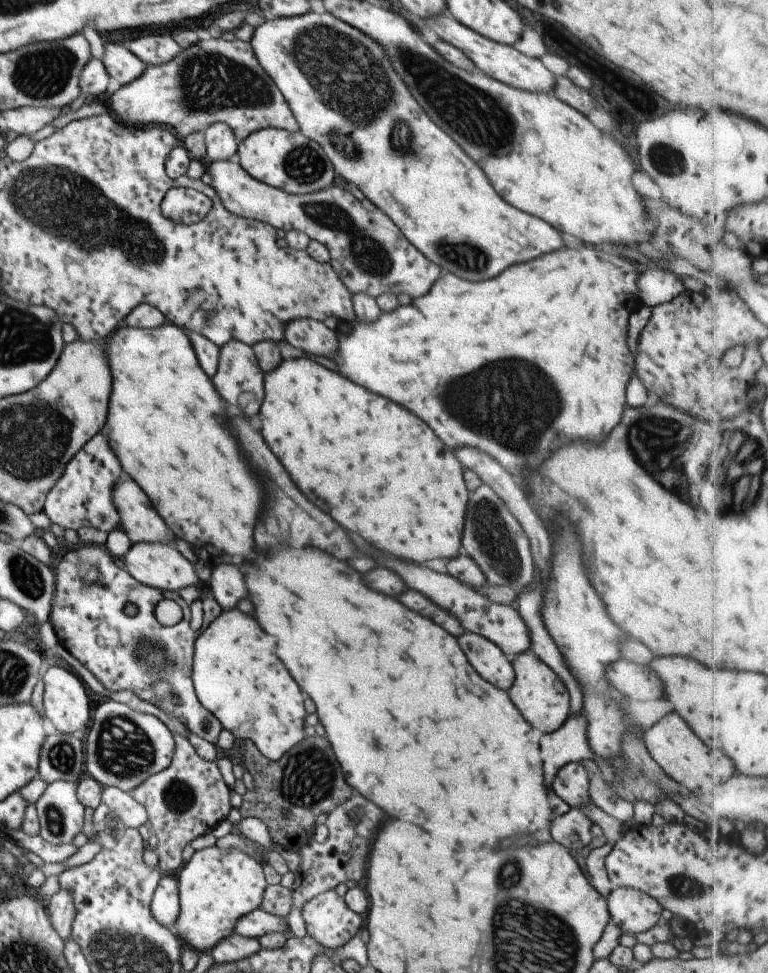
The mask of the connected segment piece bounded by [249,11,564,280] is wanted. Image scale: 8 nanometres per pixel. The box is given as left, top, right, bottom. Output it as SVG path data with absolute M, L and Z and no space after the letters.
M310 11L298 17L269 19L262 26L258 26L255 29L249 44L252 46L262 69L270 76L270 79L276 84L276 87L286 100L294 119L297 121L299 132L304 134L304 136L308 136L310 140L316 140L324 148L326 156L332 160L336 172L346 182L358 184L358 188L366 195L366 199L370 200L381 212L384 212L396 224L396 227L402 232L402 235L408 242L419 252L422 252L422 255L426 256L433 264L446 268L448 272L456 272L456 276L460 276L464 280L486 280L486 278L498 276L500 272L504 272L512 264L522 264L522 262L528 262L528 260L538 258L542 254L548 254L548 252L564 248L562 236L554 228L551 228L550 224L547 224L540 218L534 218L530 214L524 214L524 212L516 210L514 206L506 204L500 198L492 184L488 181L488 178L484 175L484 172L478 168L478 164L474 164L474 160L470 160L461 151L460 146L426 115L426 112L424 112L420 104L409 92L403 78L392 68L390 58L384 52L385 48L375 39L372 40L370 36L361 32L358 28L350 26L350 24L335 18L328 12L316 14L316 12Z

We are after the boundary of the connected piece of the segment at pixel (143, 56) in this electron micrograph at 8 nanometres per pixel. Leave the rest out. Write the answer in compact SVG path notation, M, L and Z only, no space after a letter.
M148 34L132 40L129 50L144 65L160 65L172 60L182 48L174 44L170 34Z

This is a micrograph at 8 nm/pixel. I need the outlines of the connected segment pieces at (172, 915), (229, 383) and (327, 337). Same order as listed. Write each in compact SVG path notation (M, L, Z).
M162 874L151 899L151 916L158 925L174 931L180 910L179 883L176 874Z
M232 340L220 350L220 363L216 375L211 379L216 390L222 394L222 398L232 408L230 414L242 414L242 416L254 416L258 414L264 398L264 374L259 368L259 361L252 347L242 342Z
M299 317L288 322L282 329L282 338L294 348L302 349L308 354L332 356L334 338L337 338L334 328L328 328L326 322Z

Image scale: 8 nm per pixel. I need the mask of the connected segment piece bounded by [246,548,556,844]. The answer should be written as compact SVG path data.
M278 548L274 556L268 556L262 564L256 564L246 570L246 584L250 590L248 598L256 608L254 618L260 618L260 624L266 632L278 632L278 658L286 664L286 668L290 668L288 672L294 676L294 680L298 680L298 686L306 690L308 696L314 700L320 724L326 728L326 738L330 740L336 752L336 758L346 774L346 782L358 788L368 800L378 804L388 816L416 822L418 828L422 828L422 832L430 832L430 836L442 836L442 840L450 840L450 836L470 836L470 832L474 832L474 836L482 836L482 844L502 844L502 838L522 838L536 830L551 828L556 816L550 804L548 788L544 784L544 764L539 744L543 733L534 730L522 718L522 714L510 702L507 692L494 688L490 682L482 680L474 672L474 668L470 668L454 636L450 636L432 620L414 614L394 598L380 596L370 588L364 588L364 582L360 580L362 576L348 564L312 548L306 548L306 552L294 552L292 548L286 548L286 552L282 552L282 548Z

